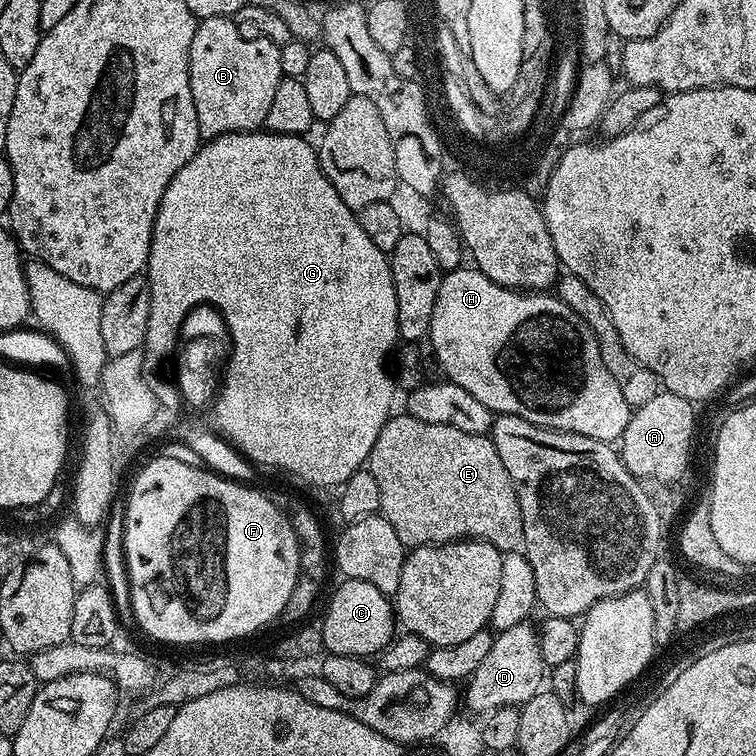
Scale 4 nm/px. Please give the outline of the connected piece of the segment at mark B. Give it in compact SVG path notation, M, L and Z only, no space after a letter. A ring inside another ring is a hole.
M215 16L200 20L194 30L194 42L190 42L188 55L188 77L190 94L194 98L194 110L198 114L201 137L211 138L224 132L255 132L264 128L264 119L270 111L278 82L284 79L280 61L281 45L269 40L258 40L243 36L235 19Z

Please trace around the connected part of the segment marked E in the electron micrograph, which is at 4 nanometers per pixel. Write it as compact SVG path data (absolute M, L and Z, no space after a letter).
M393 414L388 417L386 426L382 426L382 434L378 434L378 442L374 442L370 450L366 467L370 474L374 474L374 479L378 482L378 491L382 498L379 515L384 516L386 522L390 522L390 526L394 526L394 534L398 534L405 549L421 548L427 544L450 544L454 540L467 539L485 540L502 553L515 552L523 545L522 510L518 506L518 494L514 490L514 482L510 482L510 474L506 474L506 466L502 466L502 458L498 458L498 450L494 450L491 435L466 434L466 430L458 430L458 426L422 422L407 414L401 414L401 416Z

